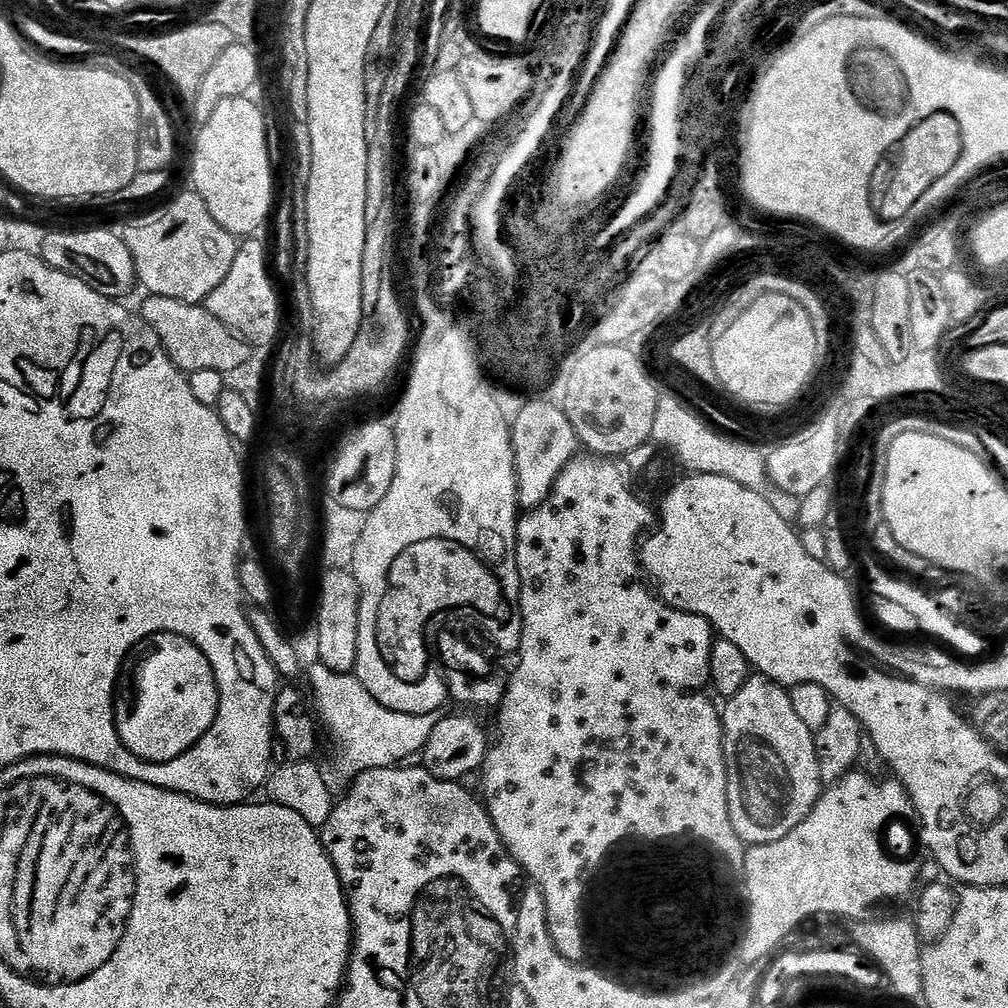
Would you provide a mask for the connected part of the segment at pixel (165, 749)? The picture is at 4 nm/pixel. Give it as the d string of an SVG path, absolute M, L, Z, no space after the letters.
M156 632L148 637L146 648L149 652L137 662L136 668L127 669L128 689L124 697L122 692L115 701L116 729L130 754L150 764L165 764L194 747L211 730L220 709L220 687L216 685L212 663L193 640L176 632Z

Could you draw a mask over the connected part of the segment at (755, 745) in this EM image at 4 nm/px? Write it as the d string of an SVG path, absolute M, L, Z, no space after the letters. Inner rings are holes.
M749 676L746 686L723 705L722 718L727 727L738 728L740 755L734 768L740 771L740 788L744 791L744 808L760 828L776 836L785 836L810 814L822 791L816 757L816 737L798 718L787 687L764 676Z

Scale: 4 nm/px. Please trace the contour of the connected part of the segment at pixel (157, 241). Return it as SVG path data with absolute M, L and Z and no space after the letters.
M187 191L145 216L134 217L122 235L134 258L139 287L144 287L145 293L203 305L209 294L222 286L222 278L230 274L238 240L210 214L197 192Z

